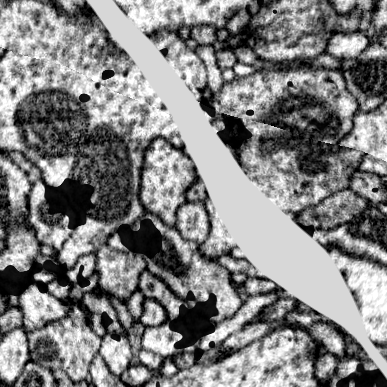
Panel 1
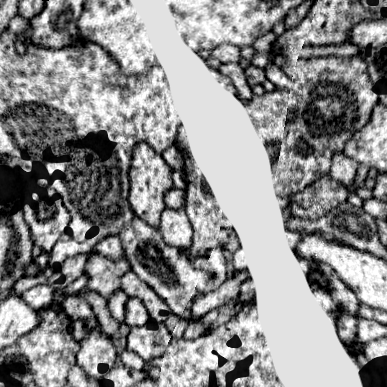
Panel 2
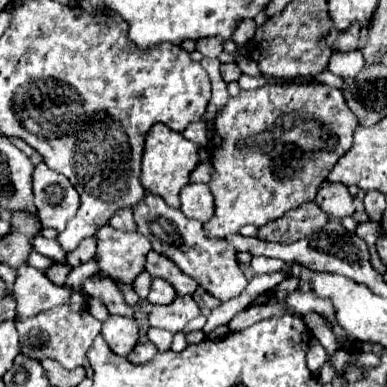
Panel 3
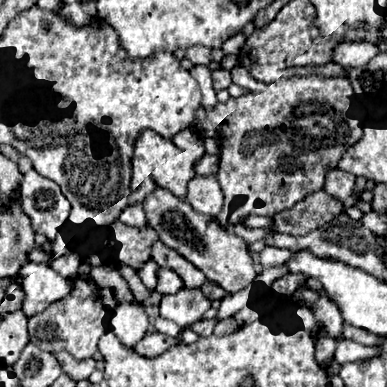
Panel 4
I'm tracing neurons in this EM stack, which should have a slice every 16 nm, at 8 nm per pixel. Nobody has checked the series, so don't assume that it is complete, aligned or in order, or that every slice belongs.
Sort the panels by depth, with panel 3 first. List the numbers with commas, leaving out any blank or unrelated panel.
3, 1, 4, 2

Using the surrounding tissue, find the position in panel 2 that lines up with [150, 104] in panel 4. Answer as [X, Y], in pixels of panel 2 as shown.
[144, 118]

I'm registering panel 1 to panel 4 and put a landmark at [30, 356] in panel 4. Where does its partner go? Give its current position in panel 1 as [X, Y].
[31, 372]

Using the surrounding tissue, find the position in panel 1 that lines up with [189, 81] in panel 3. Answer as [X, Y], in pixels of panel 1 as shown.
[185, 68]

